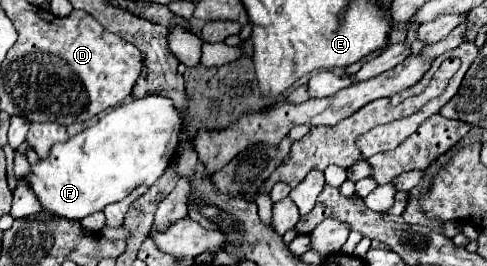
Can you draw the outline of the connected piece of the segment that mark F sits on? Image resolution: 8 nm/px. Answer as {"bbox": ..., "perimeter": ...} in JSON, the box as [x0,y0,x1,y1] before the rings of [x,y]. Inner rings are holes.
{"bbox":[21,94,181,220],"perimeter":[[[153,94],[131,100],[109,110],[95,126],[63,144],[55,144],[47,160],[37,160],[21,180],[31,186],[43,210],[67,220],[81,220],[107,204],[123,200],[137,186],[155,184],[171,162],[181,122],[169,98]]]}

